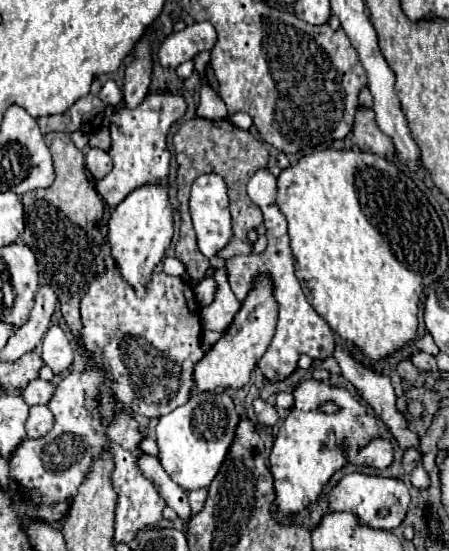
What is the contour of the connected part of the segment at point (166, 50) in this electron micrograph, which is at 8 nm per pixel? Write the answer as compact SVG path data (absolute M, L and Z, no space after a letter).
M200 21L160 41L158 61L162 67L176 69L180 63L194 59L200 51L210 51L214 43L216 43L216 29L208 21Z

